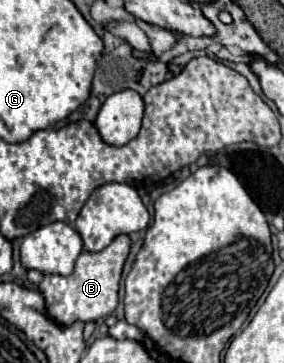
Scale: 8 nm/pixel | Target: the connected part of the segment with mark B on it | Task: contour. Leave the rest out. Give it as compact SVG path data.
M117 235L111 245L107 245L103 251L91 253L83 251L77 257L75 269L71 275L45 275L39 283L39 291L45 297L47 311L57 323L73 323L73 321L99 321L103 317L109 317L117 303L119 303L119 281L121 271L125 265L125 259L131 251L131 239L129 235Z

